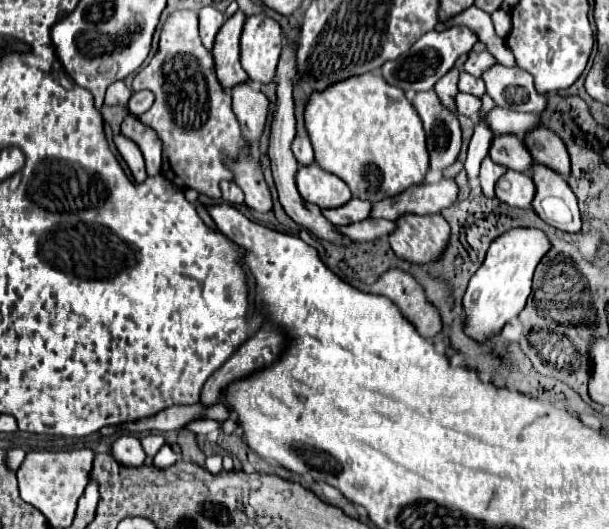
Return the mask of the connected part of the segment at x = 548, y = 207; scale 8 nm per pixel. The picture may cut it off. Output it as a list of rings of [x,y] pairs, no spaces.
[[[534,163],[532,181],[536,185],[536,197],[532,201],[532,207],[540,215],[540,219],[560,231],[580,231],[582,221],[578,201],[566,179],[556,171]]]

